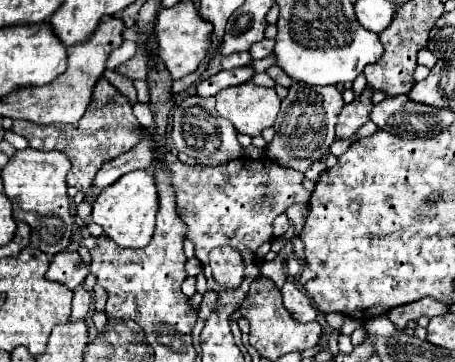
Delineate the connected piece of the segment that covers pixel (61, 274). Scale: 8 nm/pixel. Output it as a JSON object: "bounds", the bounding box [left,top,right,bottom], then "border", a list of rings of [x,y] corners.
{"bounds":[45,252,89,290],"border":[[[59,252],[53,256],[45,278],[63,284],[69,290],[75,290],[85,282],[87,274],[89,274],[89,264],[81,260],[79,252]]]}

